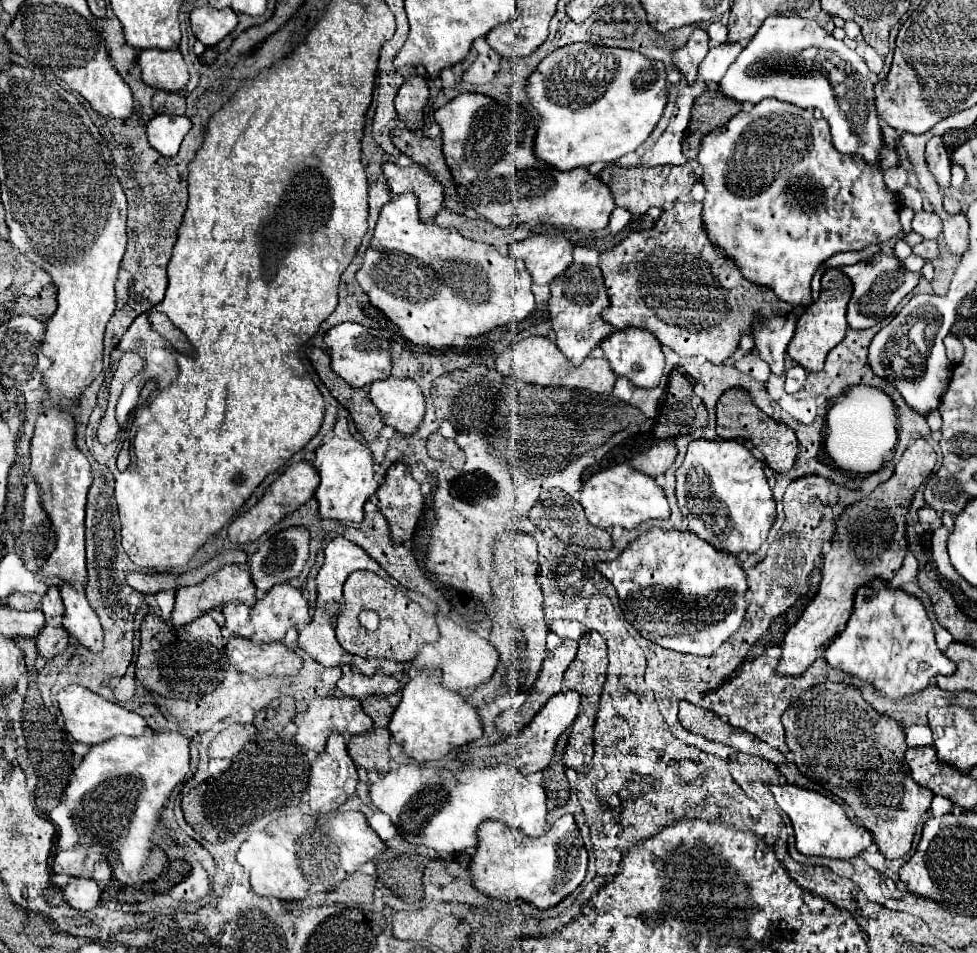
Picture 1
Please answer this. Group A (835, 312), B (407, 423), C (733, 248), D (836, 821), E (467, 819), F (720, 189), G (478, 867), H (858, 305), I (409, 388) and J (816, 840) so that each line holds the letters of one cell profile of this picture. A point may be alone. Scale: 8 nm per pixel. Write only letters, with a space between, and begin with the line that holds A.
A
B I
C F
D J
E
G
H

